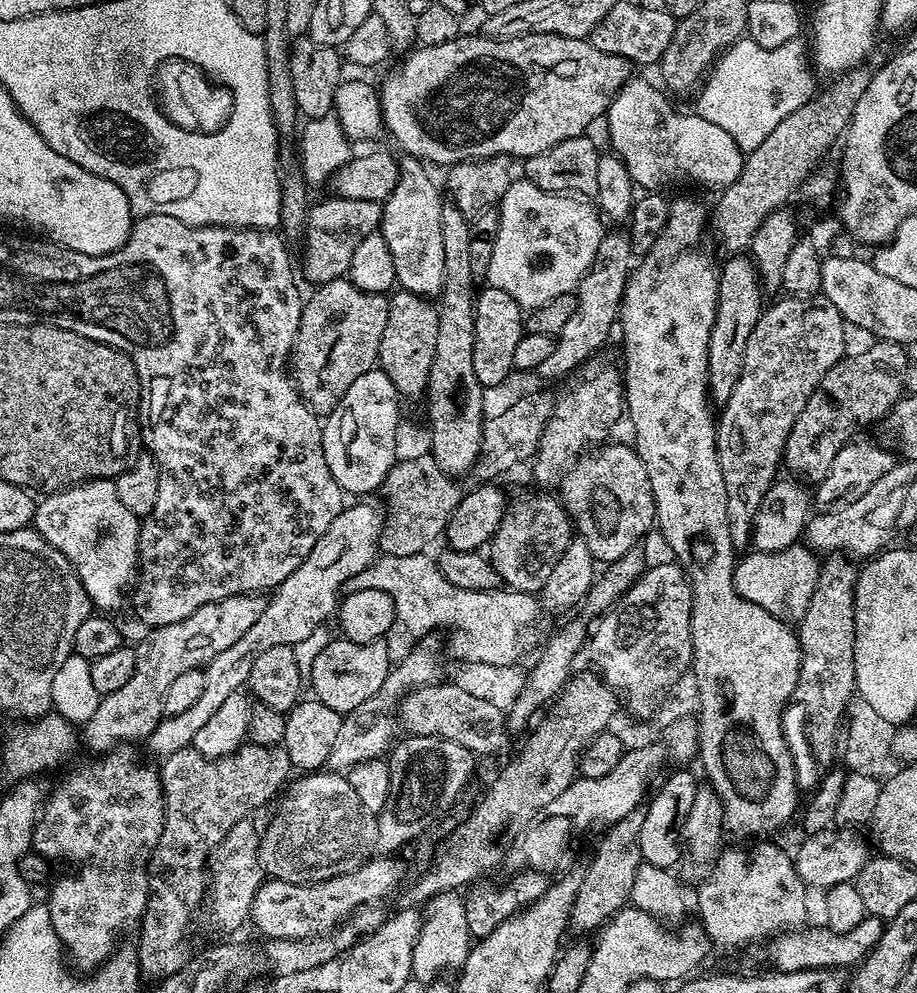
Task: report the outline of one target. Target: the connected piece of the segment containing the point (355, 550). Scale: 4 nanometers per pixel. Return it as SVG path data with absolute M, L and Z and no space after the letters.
M356 502L347 505L329 529L314 544L310 554L283 580L279 588L267 597L262 618L234 642L234 646L222 650L203 669L206 686L202 686L202 694L182 714L164 716L148 735L146 747L152 756L163 758L170 754L178 754L178 750L192 747L194 734L202 730L202 726L218 711L218 706L230 698L230 694L241 691L250 678L250 666L254 666L254 658L262 654L262 650L270 650L270 646L290 644L300 646L308 639L316 628L337 609L340 593L338 586L343 587L354 574L361 573L366 566L373 563L379 553L381 530L384 528L384 512L368 502Z

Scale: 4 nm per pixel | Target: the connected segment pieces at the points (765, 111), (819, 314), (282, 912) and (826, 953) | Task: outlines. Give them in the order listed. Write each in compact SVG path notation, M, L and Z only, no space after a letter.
M741 38L728 47L703 81L700 92L700 108L698 115L706 118L706 122L714 122L714 126L722 126L738 142L741 152L747 154L770 135L770 130L786 118L786 114L794 114L803 104L807 104L814 95L812 88L813 69L810 67L810 56L806 51L803 39L797 38L786 42L786 46L774 46L774 50L766 50L758 46L758 42Z
M819 292L810 297L782 298L784 299L774 304L769 303L759 316L758 323L746 342L738 382L715 421L718 462L722 466L722 482L726 482L726 518L730 526L730 542L737 550L749 547L755 515L758 514L758 508L762 505L766 492L778 479L776 467L781 467L784 447L798 414L802 412L805 402L809 400L818 382L844 358L848 350L848 328L844 316L823 293Z
M380 854L375 858L369 859L352 873L330 878L322 884L302 885L265 879L258 894L254 894L251 927L256 927L268 940L309 940L331 933L364 905L376 904L383 896L390 895L392 891L395 893L401 887L404 868L396 861L397 857Z
M865 914L862 922L854 926L854 930L845 932L835 932L833 928L827 926L819 926L820 928L803 926L795 931L781 932L769 939L763 945L764 956L777 972L801 972L807 968L833 970L832 968L844 968L847 964L856 966L878 946L879 940L884 935L885 925L880 916Z

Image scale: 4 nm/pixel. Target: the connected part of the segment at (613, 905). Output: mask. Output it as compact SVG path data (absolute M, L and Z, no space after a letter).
M635 808L626 818L617 824L607 825L604 837L600 840L600 849L592 856L588 869L580 876L578 894L574 898L571 931L593 932L608 923L616 913L622 911L631 901L631 887L642 863L640 859L640 835L644 821L644 808Z

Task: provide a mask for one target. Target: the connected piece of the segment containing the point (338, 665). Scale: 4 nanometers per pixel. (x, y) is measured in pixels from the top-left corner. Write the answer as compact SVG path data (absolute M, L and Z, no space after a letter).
M343 638L330 641L312 660L311 695L341 714L362 706L366 698L374 698L374 694L382 690L382 682L386 682L393 667L394 660L388 657L386 645L384 640L365 644Z

